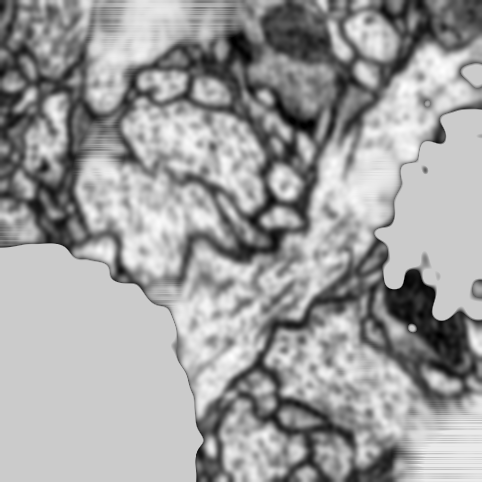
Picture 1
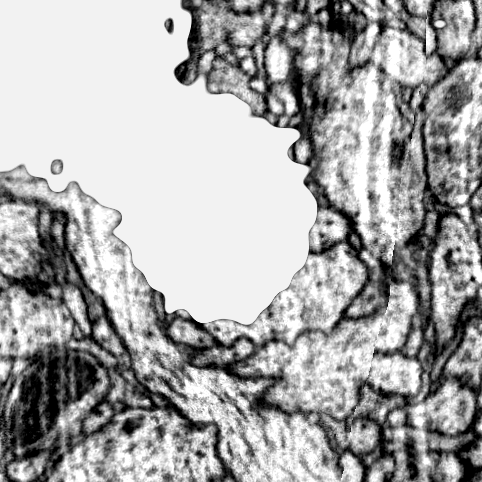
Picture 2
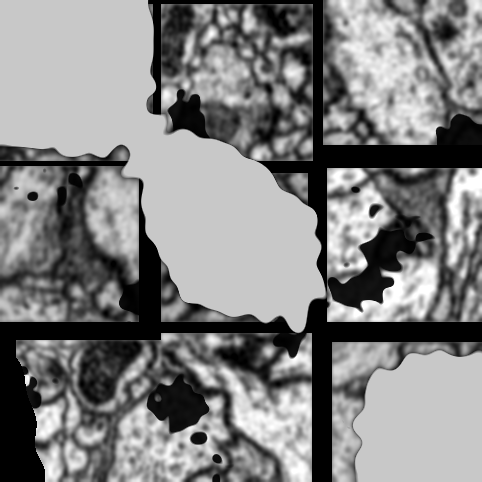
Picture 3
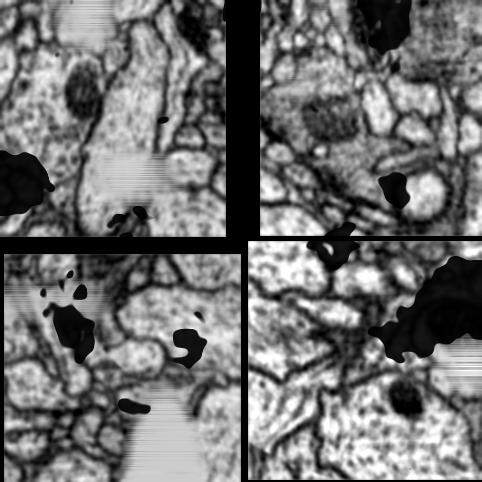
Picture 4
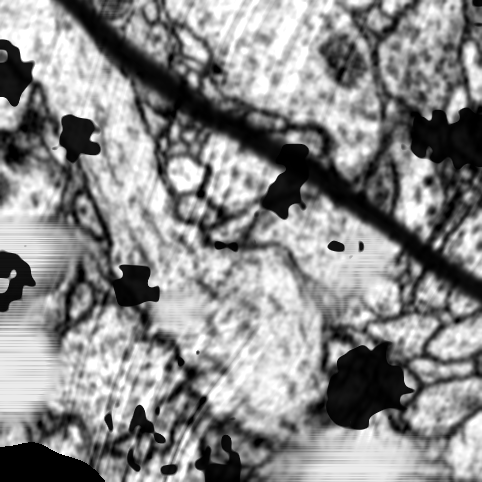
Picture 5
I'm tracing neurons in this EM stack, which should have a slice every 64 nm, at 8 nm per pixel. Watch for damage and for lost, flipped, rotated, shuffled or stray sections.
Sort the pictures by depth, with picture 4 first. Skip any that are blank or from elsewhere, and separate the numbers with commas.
4, 3, 2, 1, 5

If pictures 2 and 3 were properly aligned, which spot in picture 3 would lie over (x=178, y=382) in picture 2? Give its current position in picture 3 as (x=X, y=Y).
(x=193, y=342)

